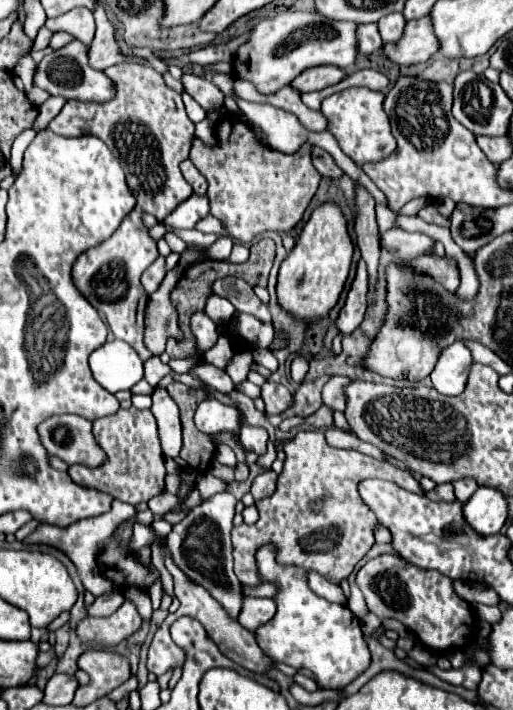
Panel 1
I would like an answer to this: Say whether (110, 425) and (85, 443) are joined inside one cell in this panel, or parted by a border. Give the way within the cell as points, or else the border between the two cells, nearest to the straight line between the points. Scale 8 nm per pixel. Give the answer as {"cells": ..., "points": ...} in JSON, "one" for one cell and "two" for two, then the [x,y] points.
{"cells":"two","points":[[69,465],[79,463],[97,467],[105,461],[106,454],[101,450],[92,433],[92,421]]}

